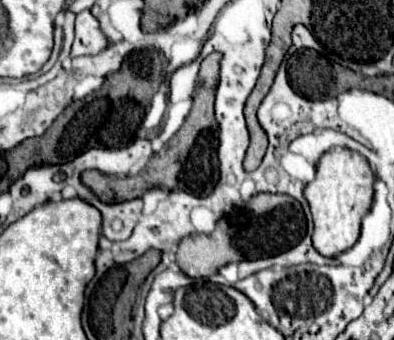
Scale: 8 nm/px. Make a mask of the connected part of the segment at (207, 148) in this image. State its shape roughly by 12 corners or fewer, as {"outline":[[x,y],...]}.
{"outline":[[201,62],[193,108],[157,154],[157,184],[207,196],[219,182],[215,88]]}

